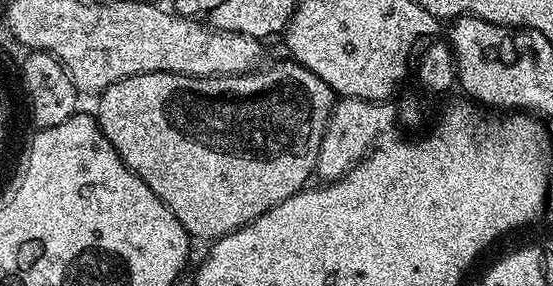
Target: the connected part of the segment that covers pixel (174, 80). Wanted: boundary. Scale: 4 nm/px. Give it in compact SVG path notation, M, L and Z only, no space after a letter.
M174 72L139 74L131 78L123 78L111 86L107 86L104 92L96 97L96 100L97 109L95 109L95 115L97 117L97 124L111 142L111 146L115 146L119 158L135 175L143 178L143 182L147 182L149 189L168 206L171 214L175 214L175 218L179 218L182 226L189 231L190 237L196 239L198 236L201 240L212 242L214 240L222 240L227 234L237 232L244 224L249 224L255 218L263 215L267 210L279 206L279 202L283 202L287 198L294 196L295 193L302 191L310 183L309 175L312 177L317 170L319 154L315 154L314 158L313 150L309 150L303 156L295 156L293 158L289 154L271 154L269 156L267 150L255 150L253 152L249 146L239 146L237 138L243 138L243 132L247 132L247 130L241 128L241 120L239 120L241 116L237 116L237 112L235 112L237 96L217 96L217 82L211 82L211 76L184 76L183 74L175 74Z

